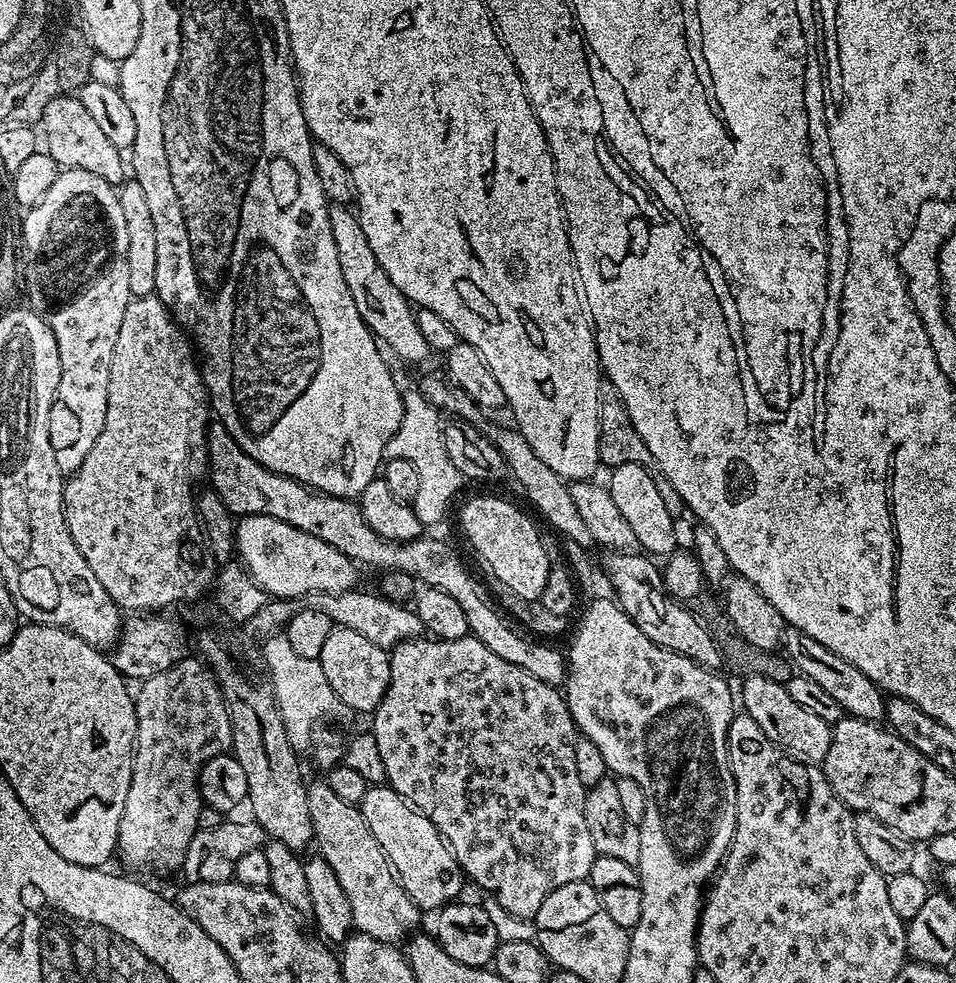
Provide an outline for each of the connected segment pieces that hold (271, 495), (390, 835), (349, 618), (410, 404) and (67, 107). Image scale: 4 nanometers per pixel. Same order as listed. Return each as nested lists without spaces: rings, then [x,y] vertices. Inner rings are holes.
[[[219,422],[209,423],[206,429],[206,443],[208,446],[208,472],[210,473],[210,480],[212,476],[213,484],[211,487],[233,517],[269,516],[270,518],[278,518],[298,530],[306,530],[306,534],[314,534],[314,538],[322,538],[322,542],[334,546],[334,550],[346,554],[359,565],[369,564],[372,568],[385,568],[386,571],[392,572],[391,574],[410,576],[413,581],[419,582],[421,585],[437,588],[446,594],[450,594],[450,598],[454,598],[454,602],[458,602],[458,606],[462,606],[462,614],[466,614],[468,632],[475,636],[476,639],[482,641],[490,650],[494,650],[494,654],[498,654],[498,658],[506,658],[506,662],[514,662],[514,666],[522,666],[522,670],[534,674],[534,678],[538,678],[542,682],[553,686],[563,685],[566,679],[565,653],[561,649],[559,652],[558,649],[551,648],[548,645],[551,643],[548,642],[533,642],[531,639],[528,639],[529,641],[523,640],[511,628],[513,625],[505,619],[501,609],[494,606],[491,599],[488,601],[480,593],[479,586],[472,581],[471,574],[464,569],[463,562],[442,541],[421,538],[412,541],[411,544],[395,544],[378,534],[374,534],[374,530],[370,530],[370,525],[366,522],[366,518],[362,518],[362,510],[355,499],[325,496],[324,493],[310,489],[304,484],[297,482],[297,480],[291,480],[289,476],[271,472],[266,466],[254,462],[254,458],[250,458],[250,454],[243,452],[238,446],[238,442],[234,442],[234,438],[230,438],[230,434],[225,430],[224,425]]]
[[[387,786],[369,787],[368,793],[358,805],[366,818],[366,826],[370,826],[370,834],[378,838],[378,846],[386,854],[392,864],[396,879],[406,890],[406,894],[421,910],[439,910],[445,904],[453,903],[460,892],[460,887],[466,884],[448,843],[440,837],[440,832],[418,809],[407,804],[400,795]]]
[[[353,590],[350,592],[314,592],[310,597],[310,604],[311,607],[316,608],[319,612],[325,612],[328,616],[328,619],[332,621],[333,625],[342,627],[342,628],[349,628],[350,630],[354,630],[358,634],[362,634],[362,638],[367,638],[370,642],[374,642],[374,646],[378,646],[379,648],[386,648],[386,649],[393,649],[396,647],[397,644],[405,644],[408,640],[419,640],[421,639],[422,633],[425,631],[424,623],[419,620],[416,616],[416,609],[415,607],[408,606],[406,608],[404,605],[405,603],[399,602],[397,599],[389,598],[387,595],[381,594],[381,596],[375,596],[372,592],[360,592],[361,590]]]
[[[419,390],[405,391],[404,413],[402,422],[396,433],[386,442],[384,455],[387,459],[406,458],[418,470],[422,478],[422,487],[418,490],[418,498],[414,505],[418,518],[426,526],[436,524],[448,512],[456,491],[462,485],[462,477],[454,470],[454,462],[450,462],[450,454],[446,454],[444,430],[442,427],[441,409],[432,405]]]
[[[75,95],[45,99],[38,128],[42,133],[43,151],[48,153],[61,169],[90,170],[90,174],[98,174],[98,178],[110,182],[113,186],[119,185],[125,179],[126,160],[125,157],[124,160],[120,157],[123,156],[121,149],[116,148],[110,138],[106,138],[106,134],[98,127],[98,122],[90,118],[86,106],[82,106],[82,102]]]

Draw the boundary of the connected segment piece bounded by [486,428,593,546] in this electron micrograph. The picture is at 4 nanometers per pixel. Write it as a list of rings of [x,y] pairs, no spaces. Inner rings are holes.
[[[492,428],[487,429],[486,435],[508,464],[510,476],[520,483],[525,498],[544,515],[544,520],[550,527],[557,528],[561,532],[565,541],[573,540],[585,546],[591,545],[593,543],[592,535],[590,530],[586,530],[586,522],[582,522],[578,510],[574,507],[568,484],[561,480],[558,474],[554,474],[554,470],[550,470],[550,466],[546,466],[546,462],[542,462],[542,458],[538,458],[538,454],[534,454],[530,442],[526,442],[526,438],[521,432],[511,431],[507,432],[504,428]]]

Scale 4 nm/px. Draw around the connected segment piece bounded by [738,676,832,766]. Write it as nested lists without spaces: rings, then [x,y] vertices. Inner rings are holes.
[[[746,676],[739,681],[738,700],[744,703],[743,715],[749,716],[758,724],[762,734],[777,744],[783,752],[801,760],[803,764],[823,765],[832,741],[832,725],[826,723],[818,714],[810,714],[801,699],[792,697],[788,684],[773,682],[770,678]]]

